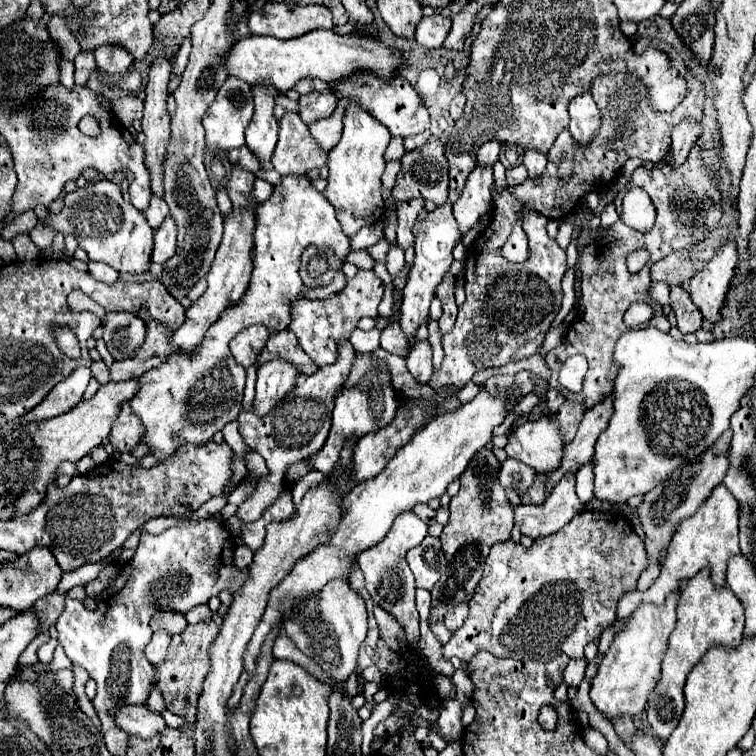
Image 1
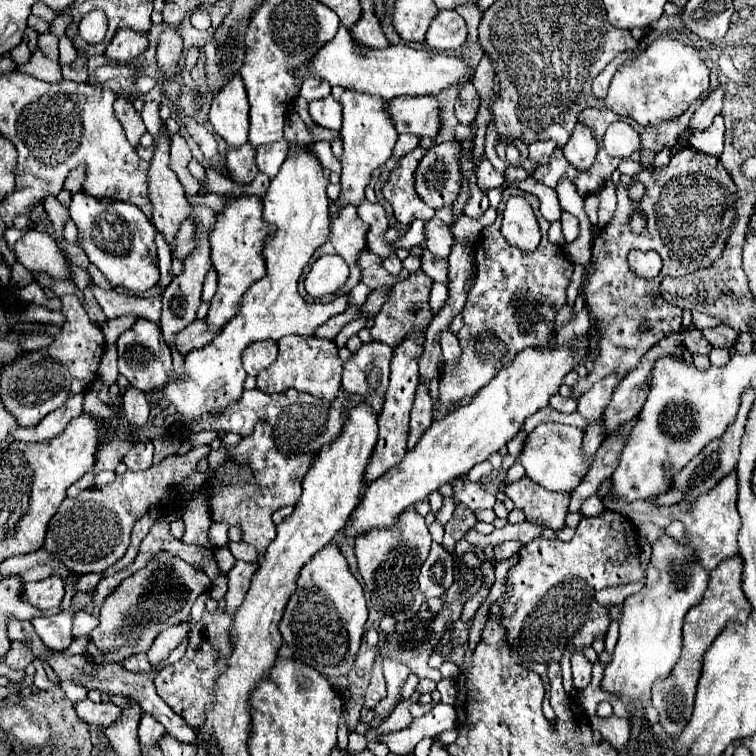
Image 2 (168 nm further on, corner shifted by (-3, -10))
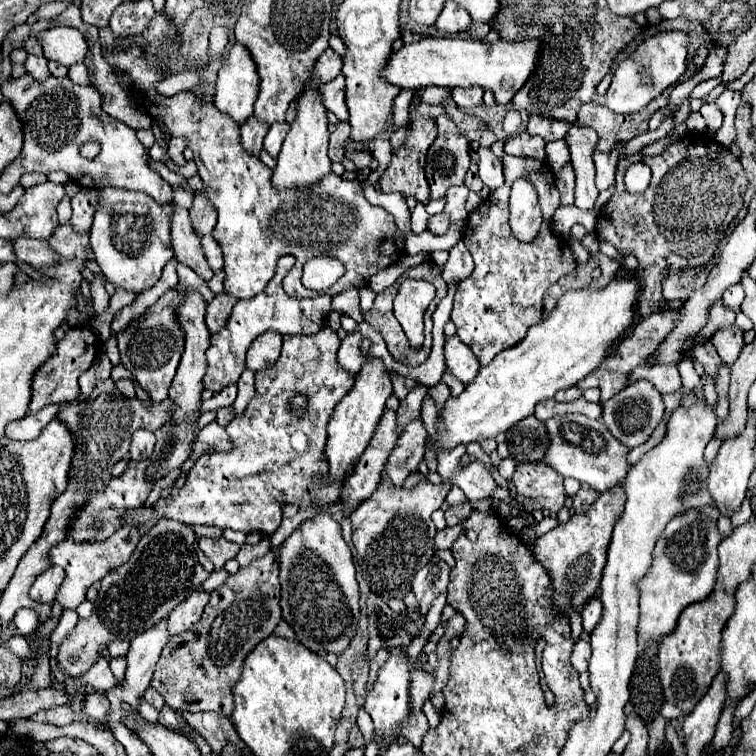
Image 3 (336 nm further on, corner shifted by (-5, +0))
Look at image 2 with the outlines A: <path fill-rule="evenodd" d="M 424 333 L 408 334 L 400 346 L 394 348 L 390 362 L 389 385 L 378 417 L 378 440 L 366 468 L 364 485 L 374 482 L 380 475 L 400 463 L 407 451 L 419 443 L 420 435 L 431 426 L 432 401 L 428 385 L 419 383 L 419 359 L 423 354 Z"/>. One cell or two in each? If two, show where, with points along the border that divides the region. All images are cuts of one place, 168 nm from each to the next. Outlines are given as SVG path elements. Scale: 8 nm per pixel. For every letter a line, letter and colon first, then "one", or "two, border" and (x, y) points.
A: two, border (420, 383), (415, 388), (415, 395), (409, 412), (409, 429), (406, 439), (407, 450)

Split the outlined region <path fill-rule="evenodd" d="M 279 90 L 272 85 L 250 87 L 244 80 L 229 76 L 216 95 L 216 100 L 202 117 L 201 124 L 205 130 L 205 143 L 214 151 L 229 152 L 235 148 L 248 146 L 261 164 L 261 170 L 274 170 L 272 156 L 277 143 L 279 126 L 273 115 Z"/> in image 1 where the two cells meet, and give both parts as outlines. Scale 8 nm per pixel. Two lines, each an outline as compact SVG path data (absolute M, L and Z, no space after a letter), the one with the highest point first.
M229 76L216 95L216 100L202 117L205 143L214 151L229 152L245 146L245 130L254 117L255 103L250 85L238 77Z
M256 85L251 87L255 103L254 117L245 130L245 146L256 155L261 170L274 170L272 156L277 143L279 126L273 115L276 97L279 90L272 85Z

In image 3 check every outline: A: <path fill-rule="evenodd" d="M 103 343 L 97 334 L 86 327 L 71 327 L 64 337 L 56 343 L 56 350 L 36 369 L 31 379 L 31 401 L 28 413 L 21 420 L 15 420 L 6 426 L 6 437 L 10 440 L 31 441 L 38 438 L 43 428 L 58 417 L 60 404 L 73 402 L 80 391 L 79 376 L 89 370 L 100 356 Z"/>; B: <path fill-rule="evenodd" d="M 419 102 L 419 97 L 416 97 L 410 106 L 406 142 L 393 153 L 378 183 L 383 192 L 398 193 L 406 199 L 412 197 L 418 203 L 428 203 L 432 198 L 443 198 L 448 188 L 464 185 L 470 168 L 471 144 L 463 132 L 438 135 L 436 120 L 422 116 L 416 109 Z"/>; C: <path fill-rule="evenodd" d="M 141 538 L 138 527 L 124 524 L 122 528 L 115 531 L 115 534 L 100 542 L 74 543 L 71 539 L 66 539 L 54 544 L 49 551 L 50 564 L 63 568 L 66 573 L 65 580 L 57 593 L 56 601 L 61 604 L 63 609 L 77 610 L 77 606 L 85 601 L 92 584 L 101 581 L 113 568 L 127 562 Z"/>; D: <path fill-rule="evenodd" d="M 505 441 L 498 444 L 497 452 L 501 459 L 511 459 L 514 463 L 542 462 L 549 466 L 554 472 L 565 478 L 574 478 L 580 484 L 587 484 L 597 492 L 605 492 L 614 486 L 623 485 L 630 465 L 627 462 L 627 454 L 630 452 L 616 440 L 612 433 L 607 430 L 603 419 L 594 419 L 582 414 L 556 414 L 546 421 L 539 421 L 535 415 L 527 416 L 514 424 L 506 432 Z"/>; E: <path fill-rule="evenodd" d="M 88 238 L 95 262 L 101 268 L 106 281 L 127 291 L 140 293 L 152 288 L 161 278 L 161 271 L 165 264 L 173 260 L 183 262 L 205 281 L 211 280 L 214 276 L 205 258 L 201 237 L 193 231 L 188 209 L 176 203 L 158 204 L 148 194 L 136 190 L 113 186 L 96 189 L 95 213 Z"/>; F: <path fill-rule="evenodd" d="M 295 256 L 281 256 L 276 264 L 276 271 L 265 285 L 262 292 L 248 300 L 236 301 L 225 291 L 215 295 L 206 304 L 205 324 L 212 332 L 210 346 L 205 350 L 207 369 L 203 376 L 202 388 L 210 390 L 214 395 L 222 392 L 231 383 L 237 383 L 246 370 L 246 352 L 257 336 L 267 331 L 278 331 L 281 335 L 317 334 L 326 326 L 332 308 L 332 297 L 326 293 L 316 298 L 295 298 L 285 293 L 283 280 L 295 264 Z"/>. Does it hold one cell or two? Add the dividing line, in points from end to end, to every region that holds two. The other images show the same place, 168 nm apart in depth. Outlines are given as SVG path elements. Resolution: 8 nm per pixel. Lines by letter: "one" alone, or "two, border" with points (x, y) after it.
A: two, border (59, 404), (51, 403), (35, 413), (28, 413)
B: two, border (438, 135), (430, 144), (425, 154), (424, 171), (431, 198)
C: one
D: two, border (544, 421), (545, 437), (548, 443), (541, 457), (542, 461)
E: two, border (174, 203), (169, 214), (169, 245), (172, 248), (174, 259)
F: two, border (236, 301), (224, 324), (218, 330), (212, 332)

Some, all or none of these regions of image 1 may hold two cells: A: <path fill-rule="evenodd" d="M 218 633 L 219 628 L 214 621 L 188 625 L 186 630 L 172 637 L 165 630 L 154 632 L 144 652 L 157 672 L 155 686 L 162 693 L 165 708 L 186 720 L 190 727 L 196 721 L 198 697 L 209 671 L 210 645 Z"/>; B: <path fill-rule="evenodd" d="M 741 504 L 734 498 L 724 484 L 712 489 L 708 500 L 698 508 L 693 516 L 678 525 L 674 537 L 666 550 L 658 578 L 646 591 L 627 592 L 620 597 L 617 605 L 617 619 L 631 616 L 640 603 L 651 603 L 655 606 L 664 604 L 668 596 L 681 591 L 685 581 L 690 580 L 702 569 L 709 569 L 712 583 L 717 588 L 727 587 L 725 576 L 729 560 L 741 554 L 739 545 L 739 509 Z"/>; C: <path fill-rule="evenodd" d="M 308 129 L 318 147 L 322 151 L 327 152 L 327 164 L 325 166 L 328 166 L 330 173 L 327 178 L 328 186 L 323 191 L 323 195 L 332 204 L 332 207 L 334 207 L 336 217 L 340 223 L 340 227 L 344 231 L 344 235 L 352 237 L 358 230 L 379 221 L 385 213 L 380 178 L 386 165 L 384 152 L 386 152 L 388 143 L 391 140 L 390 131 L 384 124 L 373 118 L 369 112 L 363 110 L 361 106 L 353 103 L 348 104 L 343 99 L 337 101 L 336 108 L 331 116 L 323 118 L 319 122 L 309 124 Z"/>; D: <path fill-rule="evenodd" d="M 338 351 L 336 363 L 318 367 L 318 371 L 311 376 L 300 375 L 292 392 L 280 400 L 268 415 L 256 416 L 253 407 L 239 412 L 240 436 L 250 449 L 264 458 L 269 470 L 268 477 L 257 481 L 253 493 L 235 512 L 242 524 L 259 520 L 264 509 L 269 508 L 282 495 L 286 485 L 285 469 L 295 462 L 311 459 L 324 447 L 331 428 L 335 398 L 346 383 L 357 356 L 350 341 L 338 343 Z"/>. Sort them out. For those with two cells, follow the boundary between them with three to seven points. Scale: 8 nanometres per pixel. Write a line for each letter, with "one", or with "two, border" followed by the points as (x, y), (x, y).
A: two, border (171, 637), (164, 657), (155, 667)
B: one
C: two, border (347, 103), (342, 117), (341, 135), (327, 153)
D: one

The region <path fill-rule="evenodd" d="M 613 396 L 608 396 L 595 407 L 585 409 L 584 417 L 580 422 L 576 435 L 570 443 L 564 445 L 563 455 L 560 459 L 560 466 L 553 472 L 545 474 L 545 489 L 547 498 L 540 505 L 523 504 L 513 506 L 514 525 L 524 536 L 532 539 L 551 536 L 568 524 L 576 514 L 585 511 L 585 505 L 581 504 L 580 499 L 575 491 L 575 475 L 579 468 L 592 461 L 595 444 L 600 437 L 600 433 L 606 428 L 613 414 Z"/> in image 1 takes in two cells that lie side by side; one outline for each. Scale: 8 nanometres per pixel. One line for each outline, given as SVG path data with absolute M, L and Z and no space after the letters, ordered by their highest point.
M608 396L595 407L585 409L576 435L570 443L564 445L560 466L553 472L545 474L545 489L547 493L553 491L557 484L570 473L592 461L595 444L600 433L606 428L613 414L613 396Z
M570 473L567 475L557 487L547 493L547 498L540 505L523 504L519 506L513 506L514 510L514 525L518 527L518 530L524 536L528 536L532 539L541 538L544 536L551 536L558 532L560 528L563 528L565 524L568 524L576 514L585 511L585 505L581 504L580 499L575 491L575 475Z

